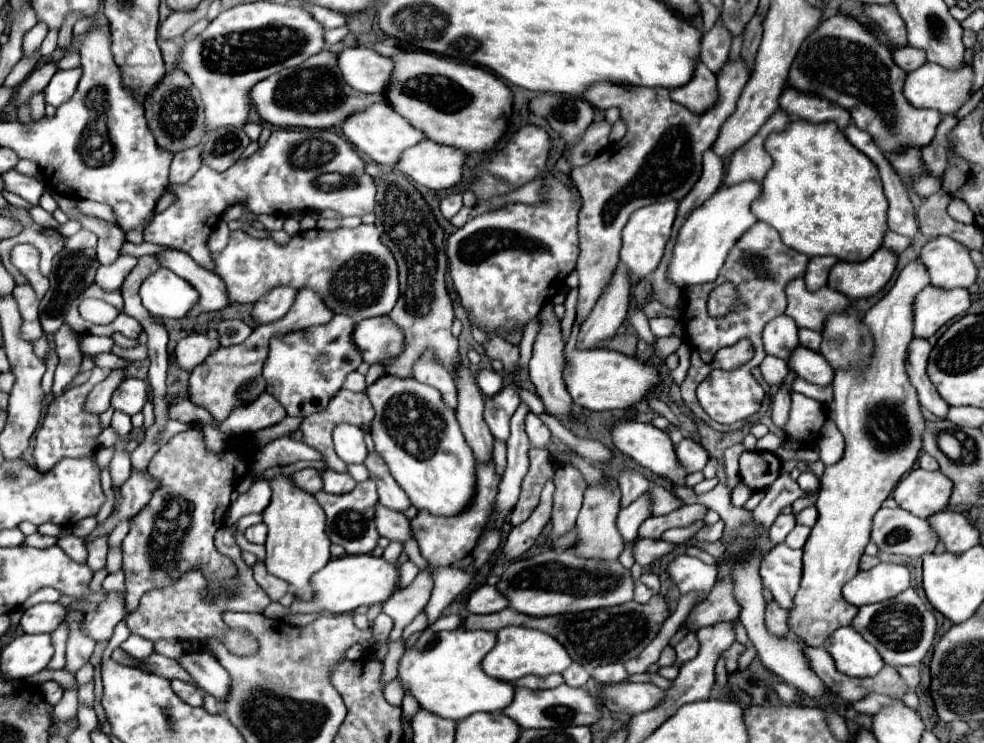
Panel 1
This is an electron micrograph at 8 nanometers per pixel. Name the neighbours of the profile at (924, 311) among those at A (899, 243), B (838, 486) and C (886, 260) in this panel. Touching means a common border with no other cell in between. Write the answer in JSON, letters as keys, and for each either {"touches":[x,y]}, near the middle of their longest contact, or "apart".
{"A":"apart","B":{"touches":[913,308]},"C":"apart"}

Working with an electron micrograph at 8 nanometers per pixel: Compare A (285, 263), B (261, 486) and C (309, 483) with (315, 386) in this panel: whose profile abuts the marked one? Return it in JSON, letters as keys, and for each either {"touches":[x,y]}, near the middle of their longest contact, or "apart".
{"A":{"touches":[347,314]},"B":"apart","C":"apart"}

